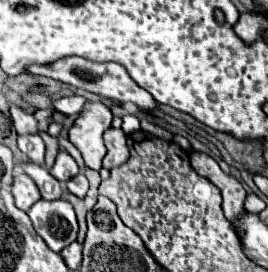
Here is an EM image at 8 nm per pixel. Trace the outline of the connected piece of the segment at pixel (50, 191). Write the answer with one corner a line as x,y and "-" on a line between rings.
23,161
23,163
19,163
19,167
35,181
43,199
59,199
61,197
61,193
63,193
61,183
45,167
41,167
33,161

